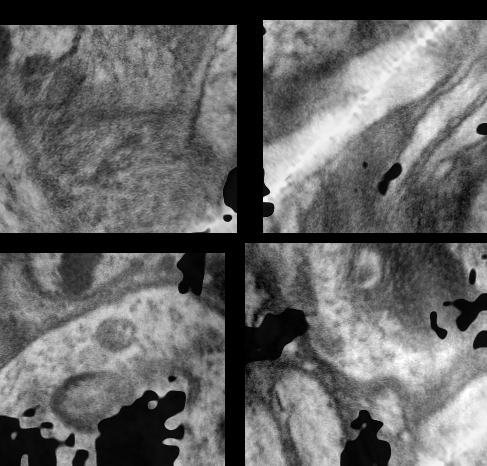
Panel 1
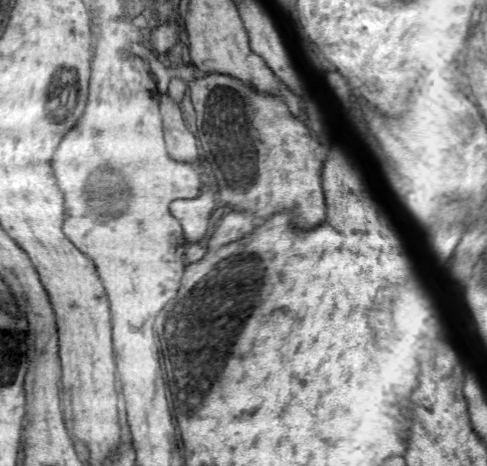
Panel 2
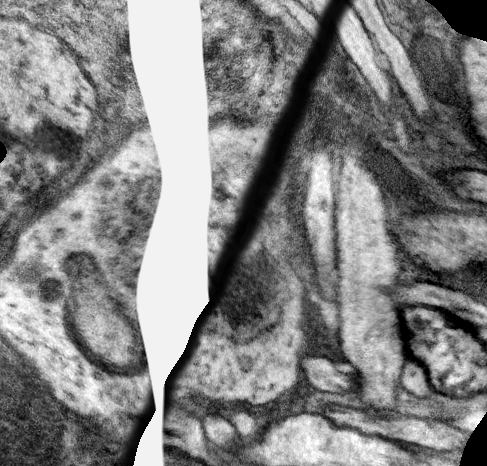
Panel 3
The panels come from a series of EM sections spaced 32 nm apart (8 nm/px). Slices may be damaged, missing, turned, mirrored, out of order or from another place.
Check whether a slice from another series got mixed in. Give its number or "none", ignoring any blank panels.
2

